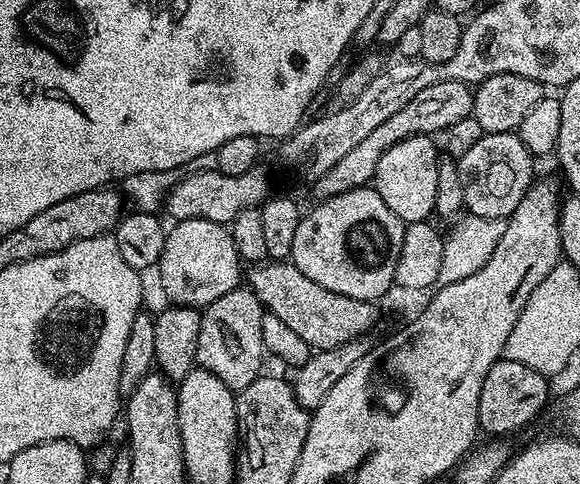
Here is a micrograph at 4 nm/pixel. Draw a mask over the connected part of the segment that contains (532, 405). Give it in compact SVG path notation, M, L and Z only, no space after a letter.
M500 358L487 369L487 377L483 377L483 389L479 389L478 428L489 437L505 437L521 431L541 410L549 399L550 380L546 376L535 373L535 369L527 369L527 365L519 365L519 361Z

